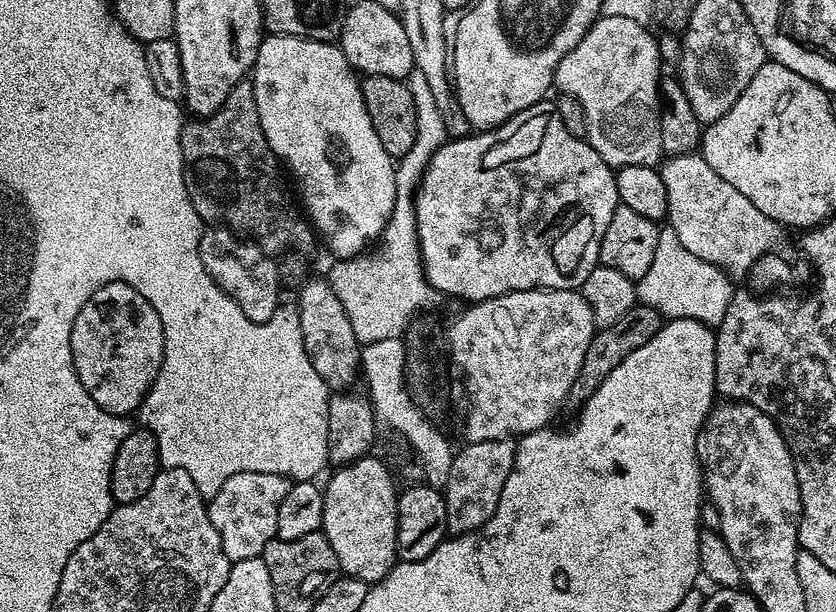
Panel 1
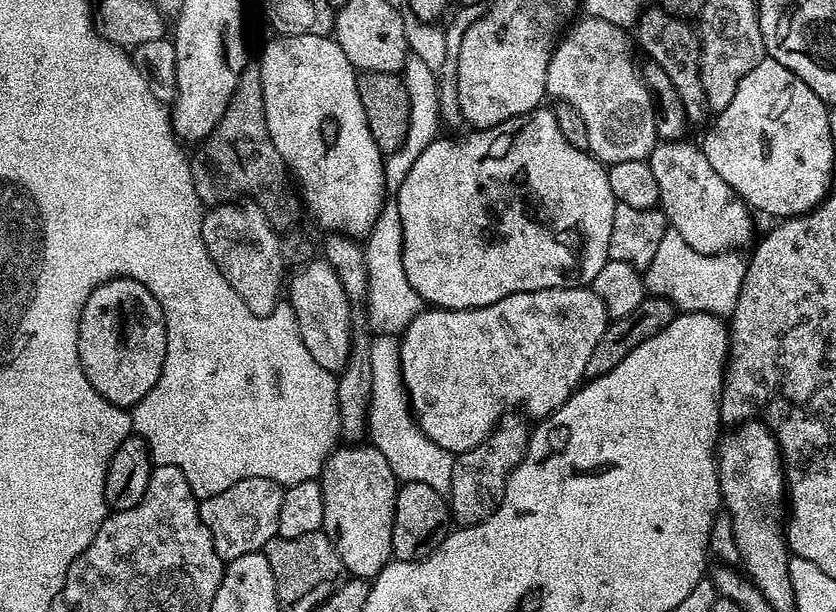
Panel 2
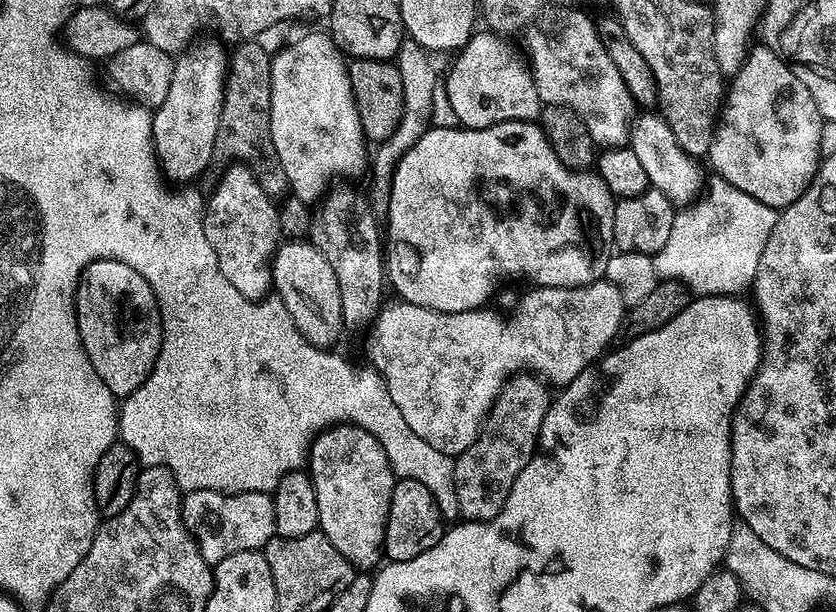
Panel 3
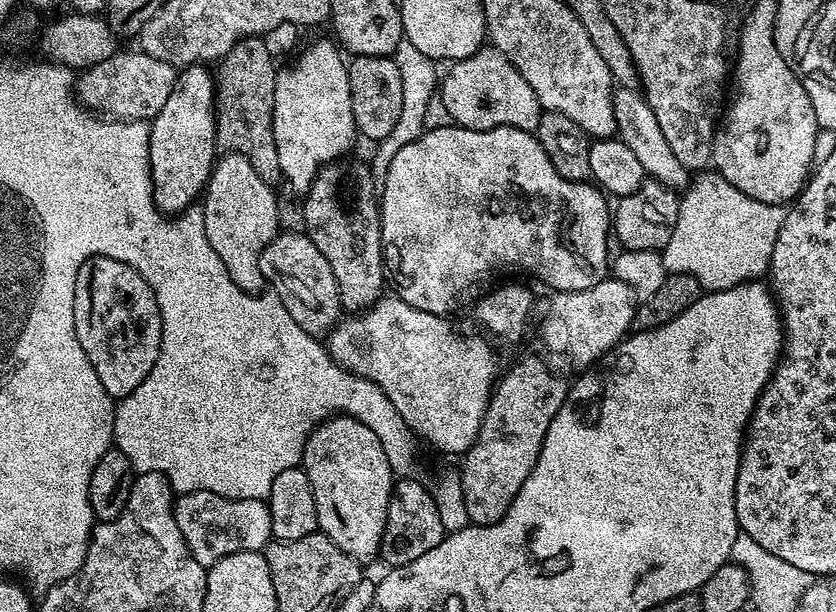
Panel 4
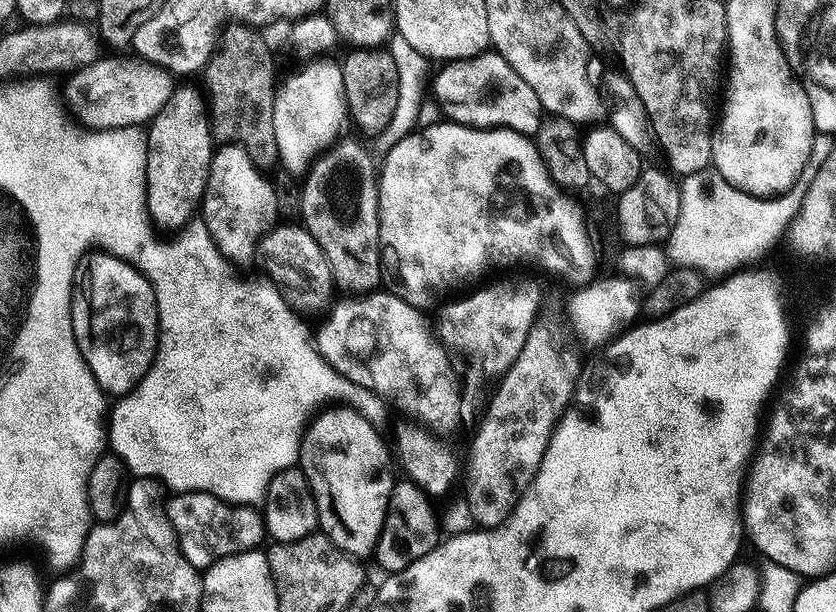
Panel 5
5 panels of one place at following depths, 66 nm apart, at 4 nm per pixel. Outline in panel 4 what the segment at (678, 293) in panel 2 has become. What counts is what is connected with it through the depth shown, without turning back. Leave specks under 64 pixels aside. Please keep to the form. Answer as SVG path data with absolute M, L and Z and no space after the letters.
M704 170L697 176L683 193L670 242L662 249L664 267L672 274L693 276L708 292L736 288L765 271L785 209L742 194L715 170Z

